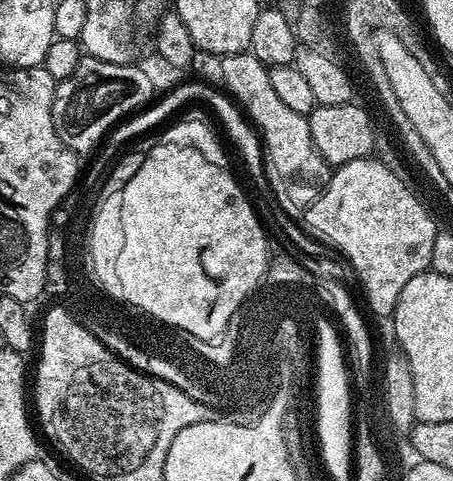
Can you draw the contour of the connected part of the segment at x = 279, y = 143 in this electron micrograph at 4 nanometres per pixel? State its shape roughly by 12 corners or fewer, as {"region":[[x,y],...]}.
{"region":[[253,53],[220,57],[221,80],[261,141],[276,207],[294,218],[331,166],[309,117],[275,95]]}

